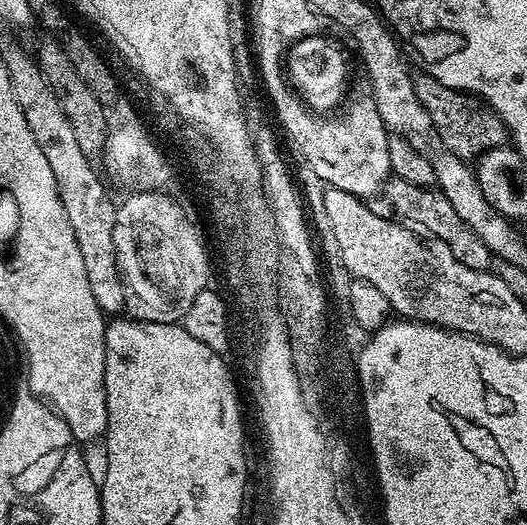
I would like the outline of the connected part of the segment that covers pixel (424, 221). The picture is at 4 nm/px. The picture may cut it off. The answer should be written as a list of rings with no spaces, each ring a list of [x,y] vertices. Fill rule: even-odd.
[[[391,177],[386,180],[385,195],[387,201],[394,206],[395,213],[393,212],[393,214],[399,220],[405,221],[415,228],[423,227],[423,229],[418,229],[425,232],[427,236],[444,241],[444,245],[448,245],[448,249],[452,249],[452,257],[456,257],[456,261],[468,265],[468,269],[477,271],[485,271],[491,266],[492,256],[488,245],[484,245],[484,241],[480,241],[480,237],[476,237],[476,233],[472,233],[472,229],[468,229],[468,225],[464,225],[462,218],[456,214],[456,209],[452,209],[452,204],[442,196],[441,191],[429,187],[417,187],[403,179]]]

